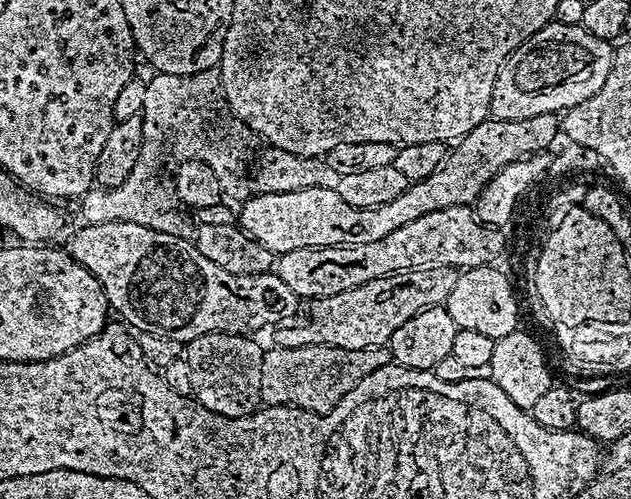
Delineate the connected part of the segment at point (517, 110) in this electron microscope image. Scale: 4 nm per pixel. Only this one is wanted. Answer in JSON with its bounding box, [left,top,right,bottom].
[490,20,615,121]

